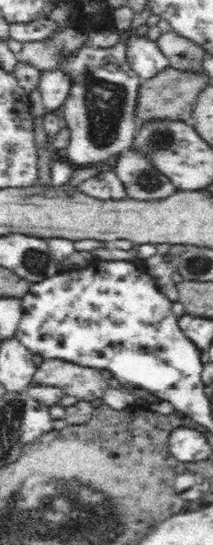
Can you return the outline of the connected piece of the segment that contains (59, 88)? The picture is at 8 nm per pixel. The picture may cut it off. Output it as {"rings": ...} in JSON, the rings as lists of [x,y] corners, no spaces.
{"rings":[[[63,70],[43,71],[40,73],[38,90],[45,110],[59,112],[71,91],[71,77]]]}

